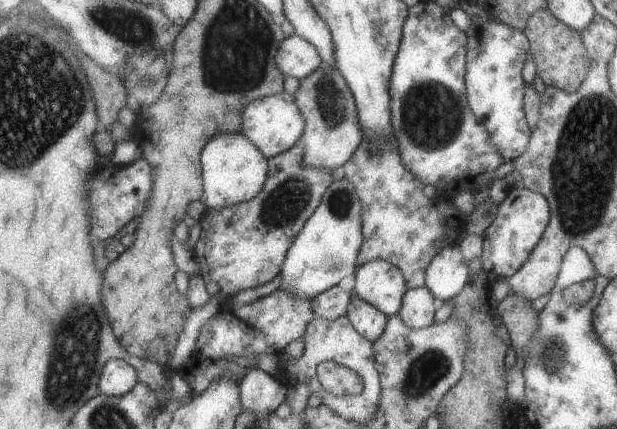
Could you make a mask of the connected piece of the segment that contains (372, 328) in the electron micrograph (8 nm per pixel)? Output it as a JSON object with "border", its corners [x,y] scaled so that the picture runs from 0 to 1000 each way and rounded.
{"border":[[[574,685],[564,732],[567,748],[588,783],[609,795],[621,783],[630,751],[629,732]]]}

